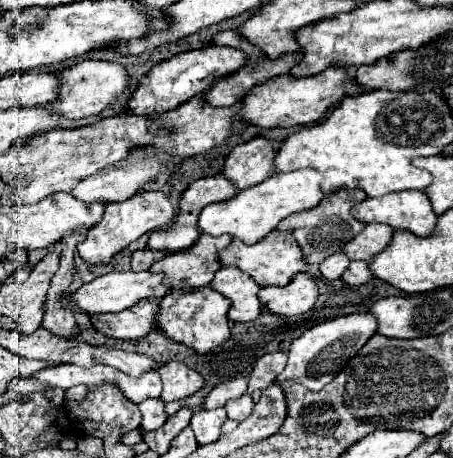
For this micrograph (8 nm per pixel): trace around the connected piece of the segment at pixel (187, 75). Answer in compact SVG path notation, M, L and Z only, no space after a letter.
M208 45L198 51L186 51L178 53L170 59L164 59L156 63L148 75L144 75L136 87L136 91L130 95L126 103L126 113L136 113L136 115L146 115L152 117L156 113L166 113L182 105L194 95L204 93L216 79L222 79L226 75L232 75L246 63L246 55L240 53L238 49L232 47L218 47L218 45Z

